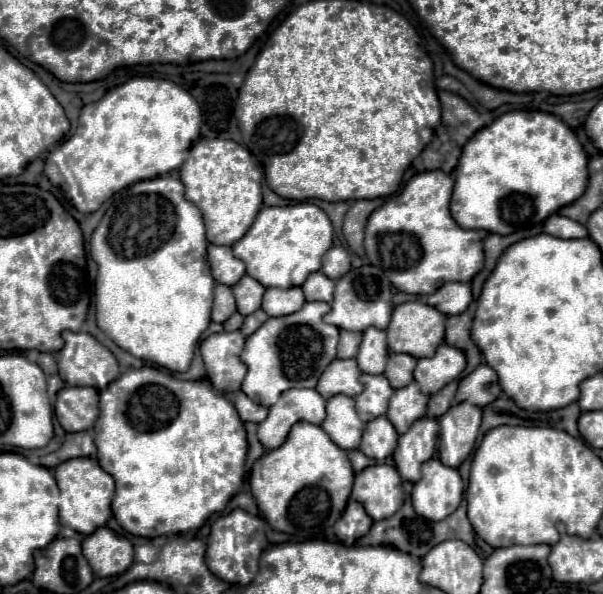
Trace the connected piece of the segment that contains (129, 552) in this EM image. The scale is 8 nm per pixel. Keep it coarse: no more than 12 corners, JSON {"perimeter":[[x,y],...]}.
{"perimeter":[[99,527],[85,537],[83,555],[97,577],[133,563],[127,537]]}

